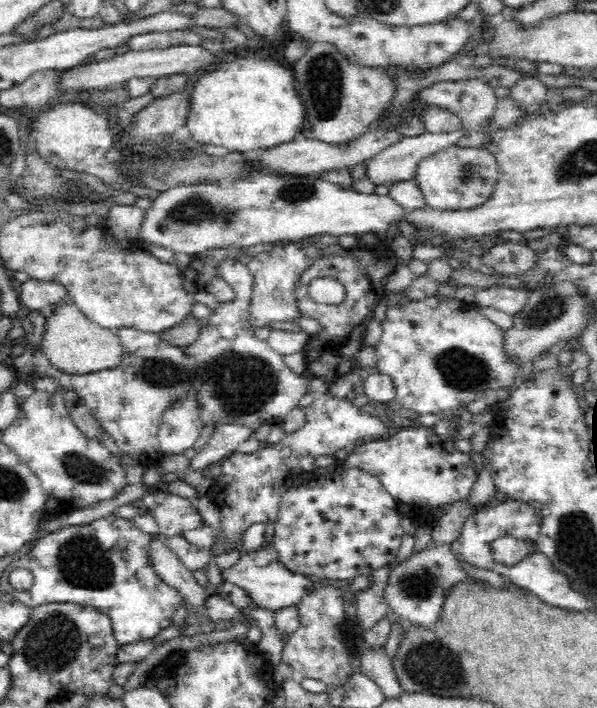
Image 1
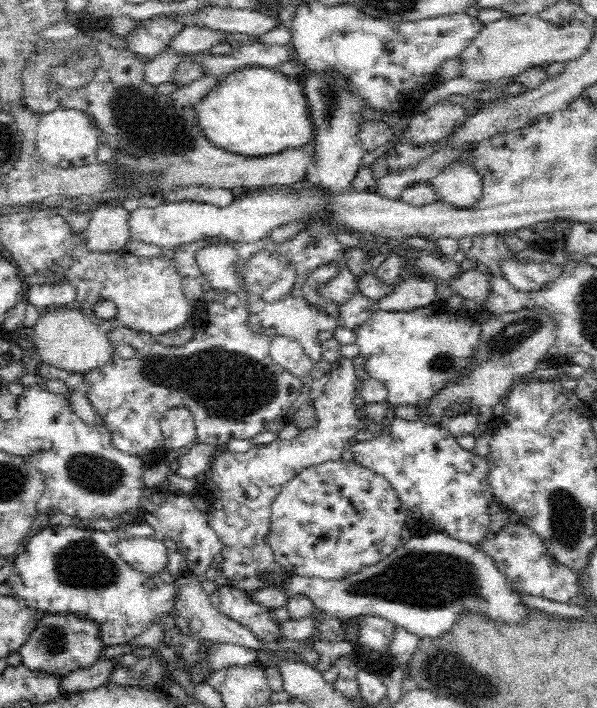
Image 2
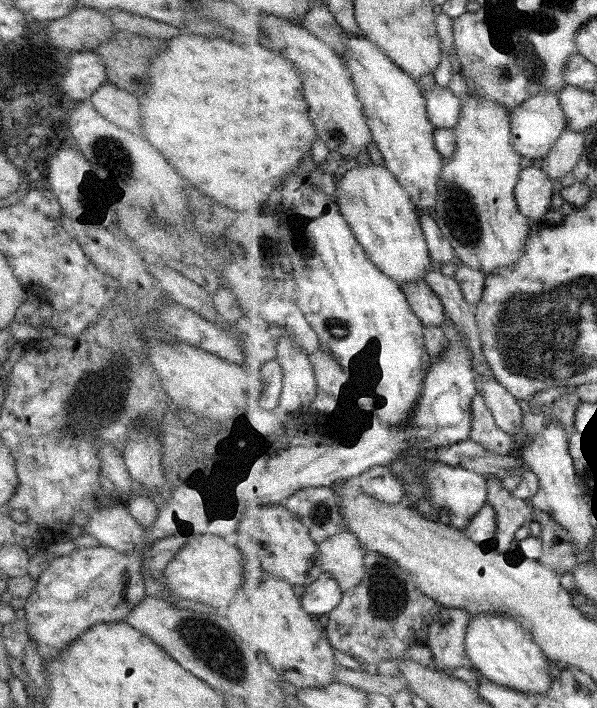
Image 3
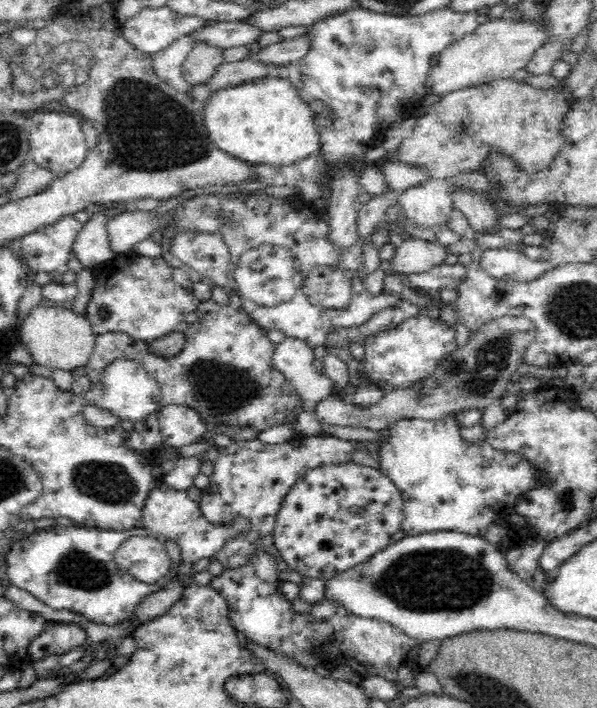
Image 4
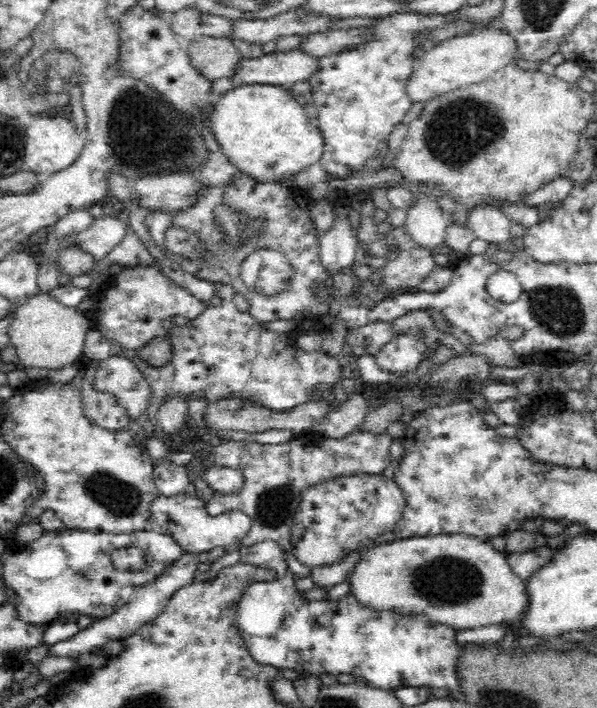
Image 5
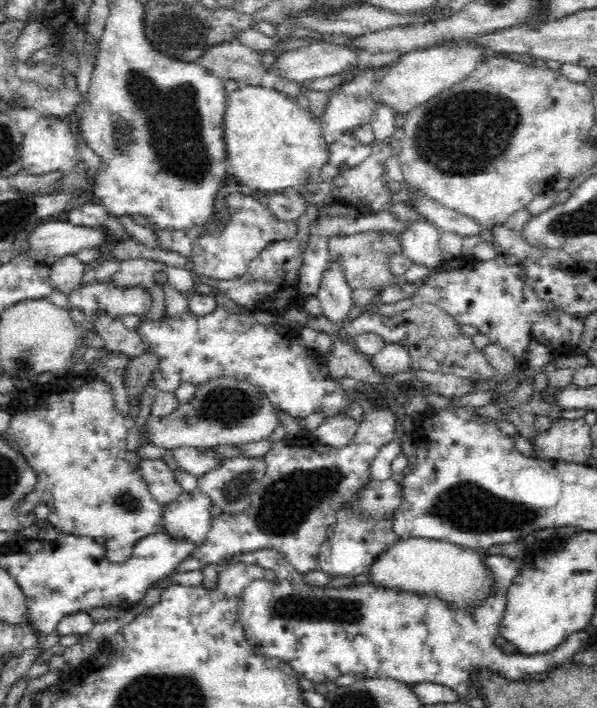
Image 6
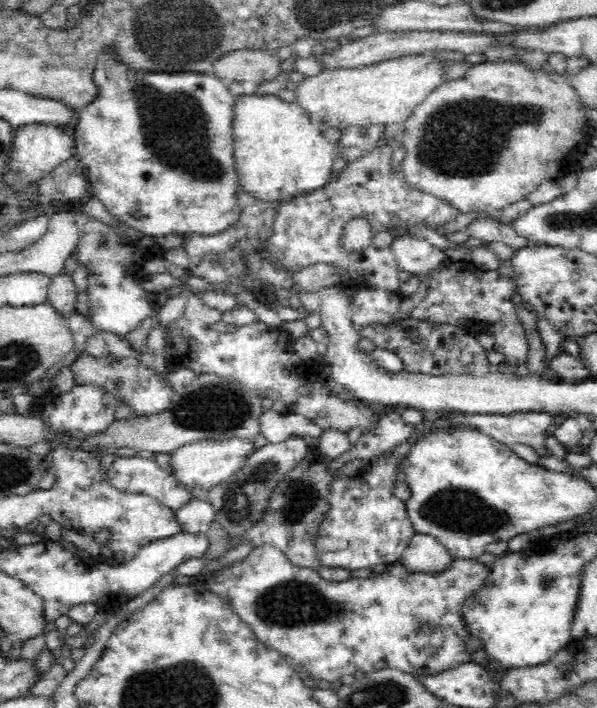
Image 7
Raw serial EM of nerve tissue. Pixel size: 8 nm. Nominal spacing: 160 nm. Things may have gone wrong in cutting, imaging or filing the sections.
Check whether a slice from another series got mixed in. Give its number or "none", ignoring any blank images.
3

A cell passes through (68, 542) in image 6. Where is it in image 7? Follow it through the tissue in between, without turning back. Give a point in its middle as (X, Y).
(64, 577)

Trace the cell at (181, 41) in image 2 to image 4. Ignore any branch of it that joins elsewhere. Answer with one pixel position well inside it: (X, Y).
(223, 34)

